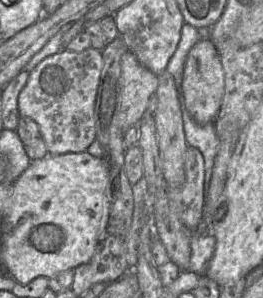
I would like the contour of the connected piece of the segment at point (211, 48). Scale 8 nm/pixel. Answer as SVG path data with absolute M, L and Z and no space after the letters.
M202 37L189 51L181 88L186 109L192 119L199 125L214 122L222 104L225 78L220 55L209 37Z

